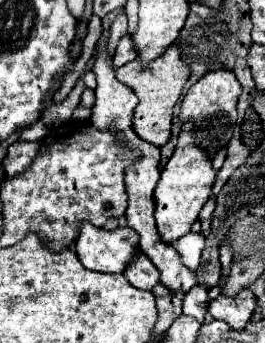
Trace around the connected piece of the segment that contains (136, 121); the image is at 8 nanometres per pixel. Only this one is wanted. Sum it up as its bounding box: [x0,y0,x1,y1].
[117,46,189,148]

